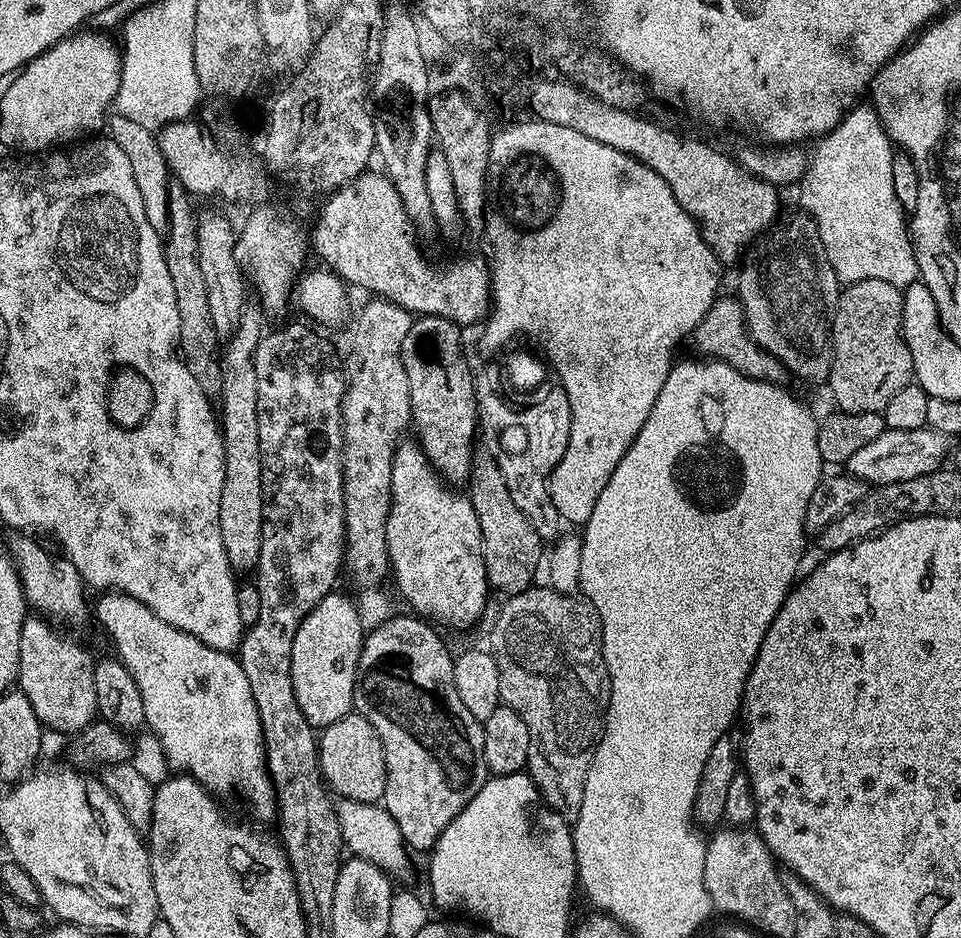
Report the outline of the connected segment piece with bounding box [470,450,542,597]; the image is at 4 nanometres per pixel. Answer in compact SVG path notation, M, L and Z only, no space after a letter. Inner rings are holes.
M480 450L472 457L472 475L470 477L470 499L478 514L478 526L482 530L482 554L486 562L488 583L493 589L504 592L505 597L516 596L527 588L533 587L536 567L540 564L539 534L530 526L528 519L514 506L506 478L498 462L488 451Z

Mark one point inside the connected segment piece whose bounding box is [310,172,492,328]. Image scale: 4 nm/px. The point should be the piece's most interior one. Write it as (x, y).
(363, 233)

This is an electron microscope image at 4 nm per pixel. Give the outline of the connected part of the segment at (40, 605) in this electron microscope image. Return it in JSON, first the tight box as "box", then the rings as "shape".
{"box":[6,534,90,624],"shape":[[[28,534],[13,535],[13,540],[6,545],[16,573],[20,575],[20,585],[24,591],[24,599],[29,605],[37,608],[41,617],[52,622],[65,620],[68,624],[80,624],[90,616],[90,600],[84,597],[86,585],[80,579],[78,570],[63,555],[48,556],[44,548],[35,544],[33,537]]]}

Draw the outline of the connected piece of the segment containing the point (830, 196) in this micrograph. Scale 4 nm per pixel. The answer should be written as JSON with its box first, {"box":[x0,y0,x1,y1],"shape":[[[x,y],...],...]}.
{"box":[799,106,918,290],"shape":[[[871,106],[853,107],[819,141],[816,153],[811,153],[808,167],[804,169],[799,181],[799,207],[807,212],[818,226],[826,258],[840,279],[841,285],[857,284],[863,280],[881,280],[890,282],[894,287],[904,290],[918,278],[916,252],[912,249],[910,224],[900,205],[901,193],[894,190],[894,170],[892,158],[894,145],[880,125],[880,116]]]}

